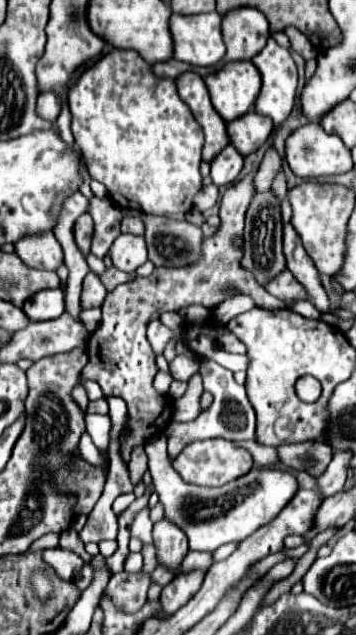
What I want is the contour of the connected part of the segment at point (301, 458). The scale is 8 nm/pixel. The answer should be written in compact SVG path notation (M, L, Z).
M307 441L295 445L285 443L277 447L277 451L287 467L295 471L309 471L315 477L319 477L333 459L333 449L321 441Z

